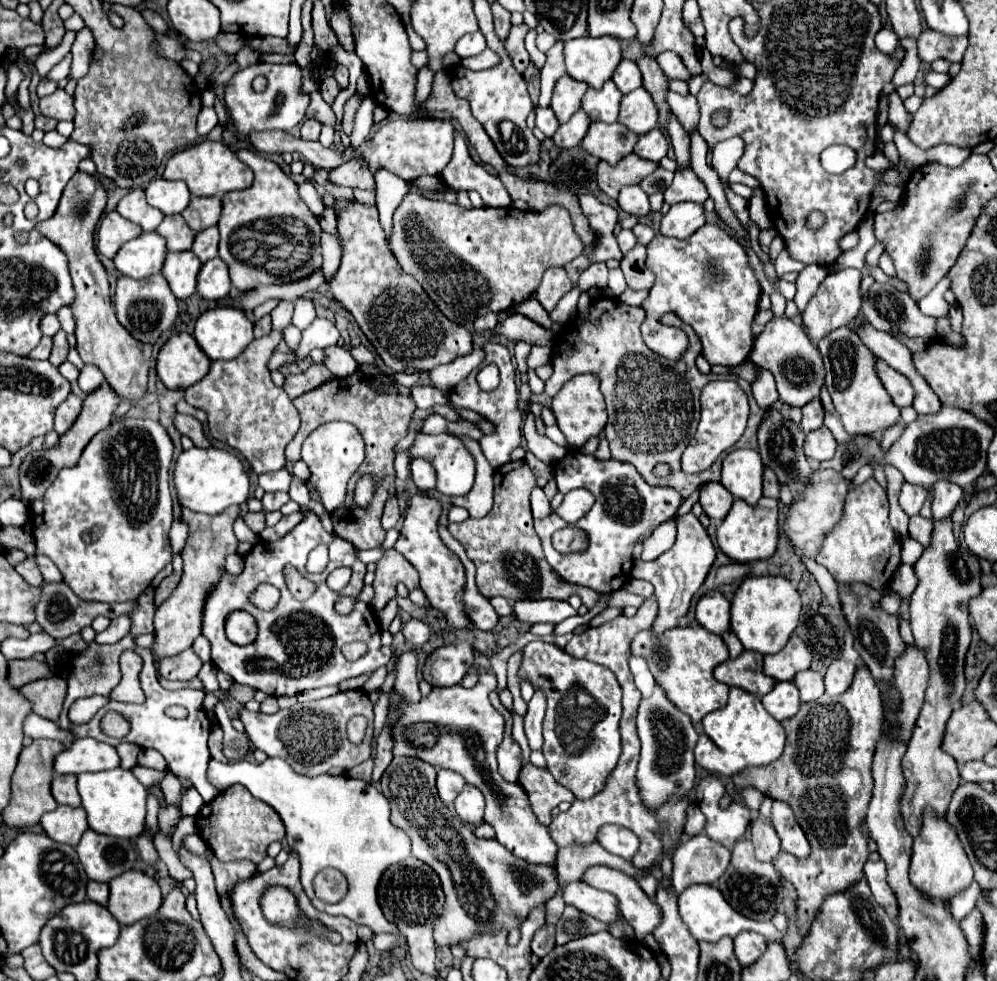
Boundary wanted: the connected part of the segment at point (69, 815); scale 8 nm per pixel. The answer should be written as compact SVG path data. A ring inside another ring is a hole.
M57 806L57 810L43 814L41 826L55 842L71 846L77 846L83 832L89 828L85 810L73 806Z

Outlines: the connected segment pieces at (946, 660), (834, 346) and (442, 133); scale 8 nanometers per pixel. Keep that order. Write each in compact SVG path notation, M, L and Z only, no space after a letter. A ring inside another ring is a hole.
M939 520L935 522L931 548L923 550L921 558L915 562L915 572L919 576L919 584L911 596L911 628L915 642L927 648L931 680L925 692L925 704L915 722L907 754L903 758L907 788L901 800L901 814L905 820L905 828L911 836L919 834L923 810L927 806L933 808L937 816L943 816L947 812L951 792L955 792L961 782L957 762L949 754L941 752L941 740L945 732L945 720L951 716L953 706L959 706L965 690L963 664L965 652L971 644L967 604L973 596L981 592L979 560L959 548L949 520L945 520L945 524L939 524Z
M845 326L837 328L823 336L817 342L817 348L825 364L825 386L831 394L835 412L839 414L839 420L847 434L871 436L875 432L887 430L901 420L899 408L893 404L893 400L887 396L887 390L883 388L883 384L879 384L875 376L875 362L871 350L863 346L857 334L853 334Z
M395 116L387 124L381 124L367 144L361 146L359 154L371 164L371 170L387 168L403 180L417 180L419 176L439 176L453 154L453 124L449 120L429 118L401 118Z

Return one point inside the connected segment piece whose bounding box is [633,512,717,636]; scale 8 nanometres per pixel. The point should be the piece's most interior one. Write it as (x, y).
(678, 574)

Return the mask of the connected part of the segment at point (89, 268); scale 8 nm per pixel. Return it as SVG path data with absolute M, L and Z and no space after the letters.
M77 170L69 180L69 184L65 186L55 216L37 224L37 228L51 242L59 244L59 248L63 248L63 252L69 256L69 272L77 294L75 302L71 304L71 310L75 312L75 322L77 322L75 334L77 334L79 356L83 358L85 364L93 364L103 372L107 384L113 388L113 392L119 398L137 402L147 392L151 346L139 344L139 340L127 334L127 330L115 318L107 270L99 262L93 246L93 232L105 210L105 204L107 204L107 192L103 184L95 176Z

